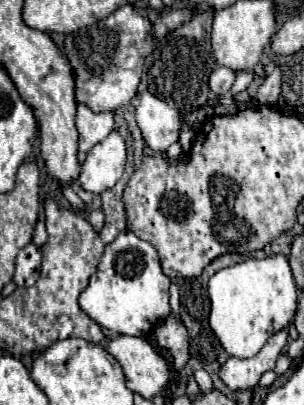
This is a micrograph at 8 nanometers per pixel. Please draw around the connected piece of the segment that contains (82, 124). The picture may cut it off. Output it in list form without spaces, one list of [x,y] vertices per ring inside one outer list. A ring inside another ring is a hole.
[[[78,104],[76,128],[80,134],[80,154],[84,156],[94,144],[102,142],[114,130],[114,112],[92,112],[88,106]]]

